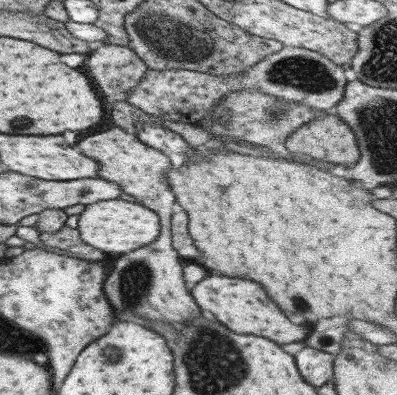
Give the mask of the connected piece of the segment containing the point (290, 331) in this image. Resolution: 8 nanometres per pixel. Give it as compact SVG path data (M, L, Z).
M205 277L191 289L191 295L201 309L211 311L227 329L231 329L235 333L261 335L279 345L303 341L308 336L307 327L293 325L283 315L283 311L279 311L279 307L267 297L267 293L261 289L261 285L255 281L235 279L235 277Z

